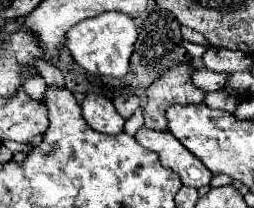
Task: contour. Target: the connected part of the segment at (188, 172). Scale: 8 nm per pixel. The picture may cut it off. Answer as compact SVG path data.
M142 126L134 138L146 150L156 152L160 156L160 162L166 168L172 168L174 172L178 172L184 186L200 188L210 184L212 180L210 170L192 152L188 152L178 142L178 138L174 138L170 132L158 132L158 130L150 130Z

